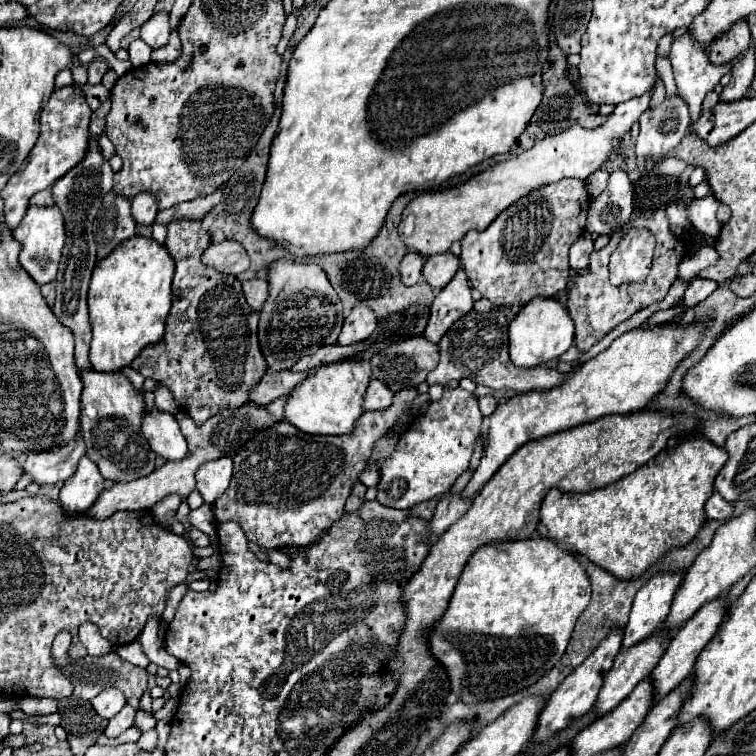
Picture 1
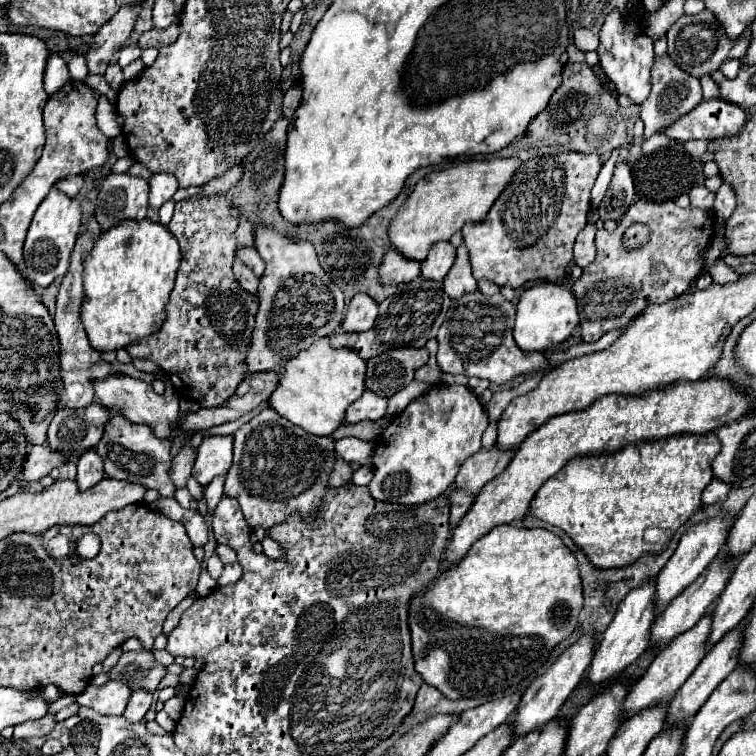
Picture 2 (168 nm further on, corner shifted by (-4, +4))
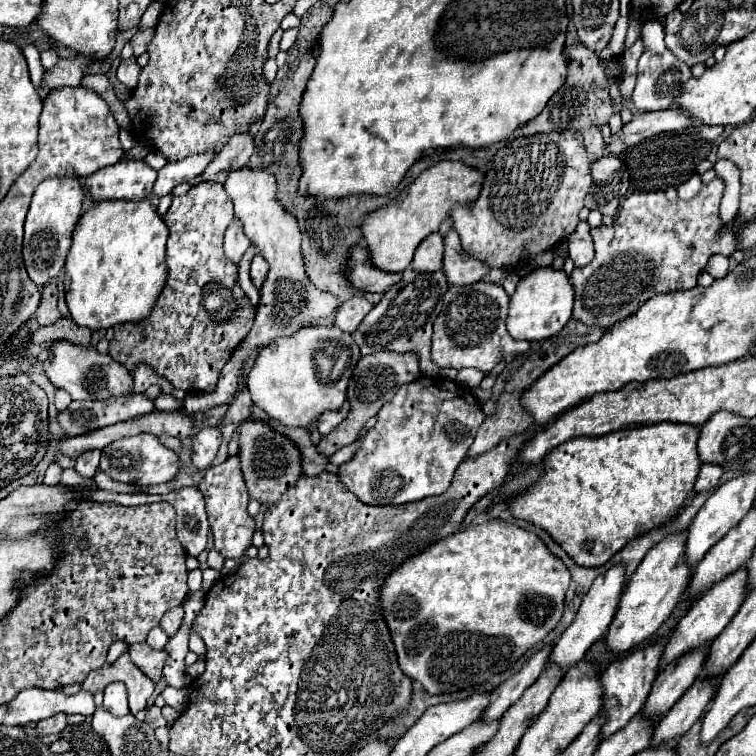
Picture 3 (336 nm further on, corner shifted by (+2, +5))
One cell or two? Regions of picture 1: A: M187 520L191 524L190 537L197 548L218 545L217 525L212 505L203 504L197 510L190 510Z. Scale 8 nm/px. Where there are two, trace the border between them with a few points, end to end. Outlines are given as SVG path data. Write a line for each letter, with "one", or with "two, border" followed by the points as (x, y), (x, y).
A: two, border (191, 527), (199, 528), (204, 532), (210, 539), (211, 545)

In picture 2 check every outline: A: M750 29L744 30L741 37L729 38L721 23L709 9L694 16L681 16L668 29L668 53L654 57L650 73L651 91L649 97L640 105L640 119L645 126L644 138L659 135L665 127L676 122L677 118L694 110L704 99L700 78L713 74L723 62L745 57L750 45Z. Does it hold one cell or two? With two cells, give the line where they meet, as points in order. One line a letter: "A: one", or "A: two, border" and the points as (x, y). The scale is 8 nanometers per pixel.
A: two, border (668, 53), (683, 70), (699, 79)

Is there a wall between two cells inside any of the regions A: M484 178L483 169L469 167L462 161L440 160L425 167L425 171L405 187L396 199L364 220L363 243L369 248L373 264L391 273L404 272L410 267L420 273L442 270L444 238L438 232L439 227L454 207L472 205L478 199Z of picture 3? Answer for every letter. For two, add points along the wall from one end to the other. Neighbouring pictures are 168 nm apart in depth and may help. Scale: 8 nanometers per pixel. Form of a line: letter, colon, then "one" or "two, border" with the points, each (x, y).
A: two, border (437, 232), (431, 232), (416, 247), (411, 266)

